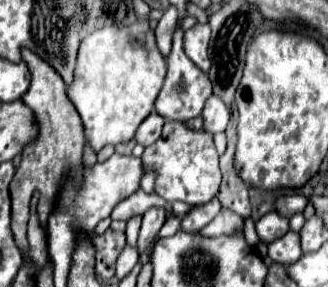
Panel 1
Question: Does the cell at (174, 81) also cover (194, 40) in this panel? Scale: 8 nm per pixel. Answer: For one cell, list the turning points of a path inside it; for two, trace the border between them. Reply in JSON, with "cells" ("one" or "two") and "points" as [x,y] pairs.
{"cells":"two","points":[[184,31],[183,49],[185,55],[193,63],[196,63],[201,71],[208,74]]}

